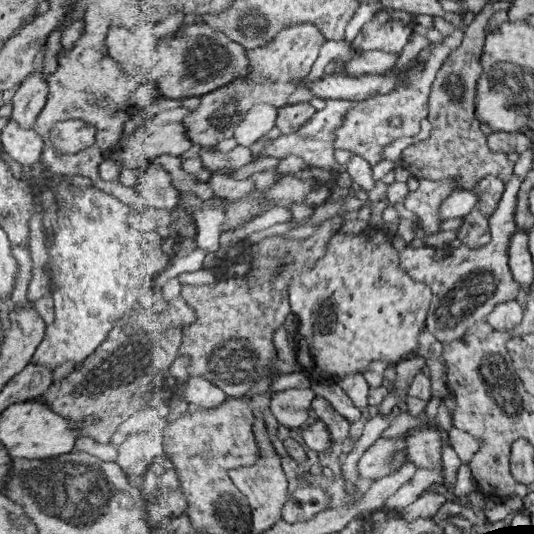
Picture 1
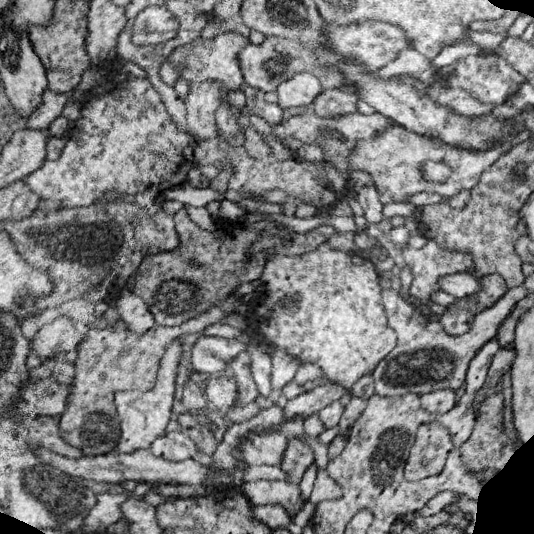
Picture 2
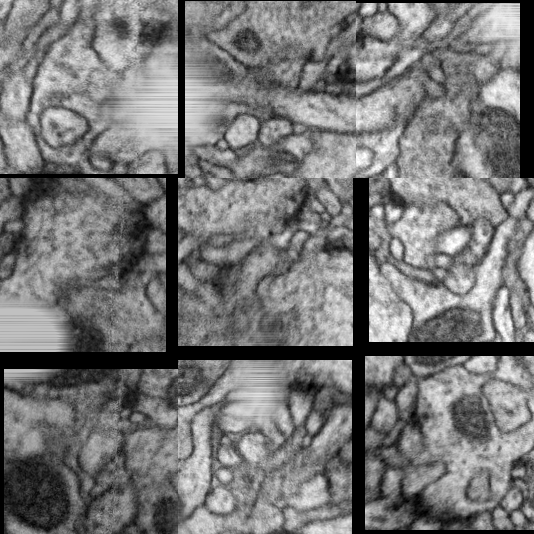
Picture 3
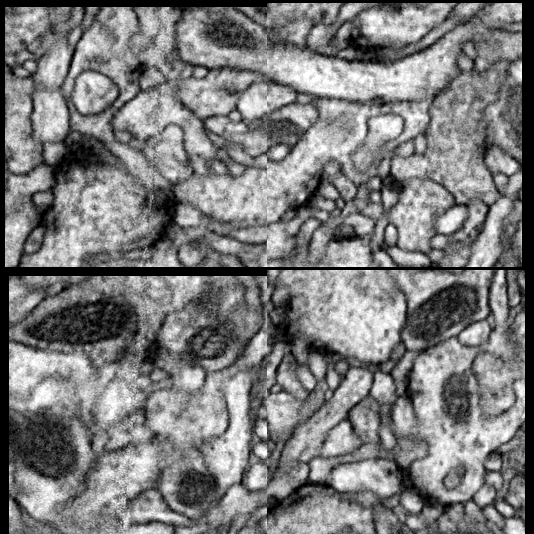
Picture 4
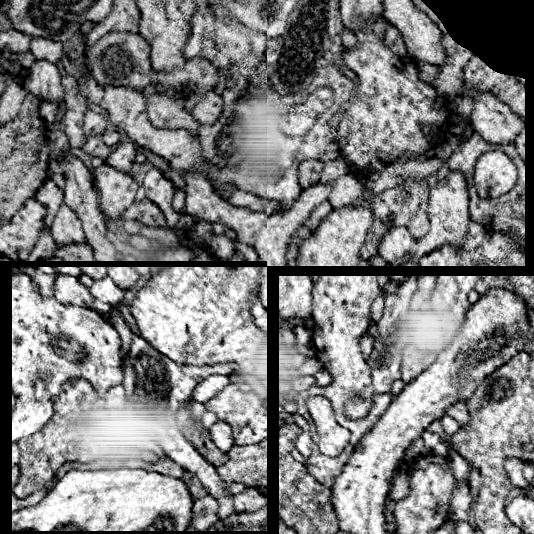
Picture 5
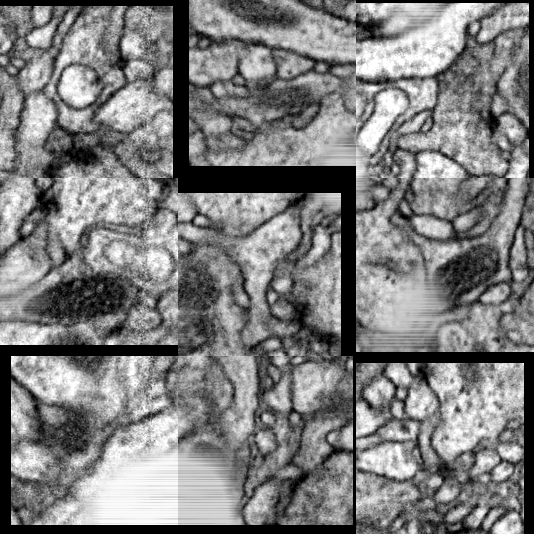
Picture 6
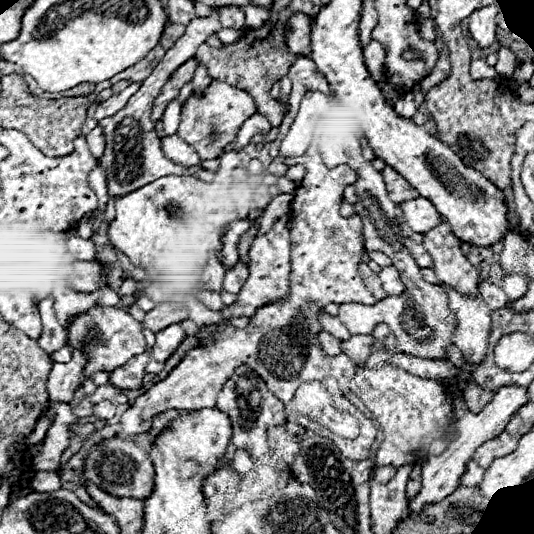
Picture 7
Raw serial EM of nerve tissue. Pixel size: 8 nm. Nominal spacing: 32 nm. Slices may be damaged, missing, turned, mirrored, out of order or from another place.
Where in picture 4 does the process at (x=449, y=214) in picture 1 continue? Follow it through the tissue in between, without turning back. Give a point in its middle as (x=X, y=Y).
(x=448, y=224)

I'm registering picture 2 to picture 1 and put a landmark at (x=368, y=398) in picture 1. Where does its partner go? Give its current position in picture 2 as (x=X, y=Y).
(x=287, y=386)

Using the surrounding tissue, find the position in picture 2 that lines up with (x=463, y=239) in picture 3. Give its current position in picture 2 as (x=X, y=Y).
(x=475, y=288)

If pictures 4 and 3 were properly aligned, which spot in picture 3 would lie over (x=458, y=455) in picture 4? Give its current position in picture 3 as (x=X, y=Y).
(x=480, y=466)

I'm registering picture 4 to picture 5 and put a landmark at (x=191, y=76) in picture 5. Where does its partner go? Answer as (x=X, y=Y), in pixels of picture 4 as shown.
(x=168, y=418)

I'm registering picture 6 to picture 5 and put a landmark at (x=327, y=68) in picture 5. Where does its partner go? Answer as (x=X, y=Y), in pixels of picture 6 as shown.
(x=93, y=263)

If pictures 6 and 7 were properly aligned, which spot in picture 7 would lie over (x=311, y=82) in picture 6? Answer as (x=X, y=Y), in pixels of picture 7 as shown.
(x=372, y=179)

